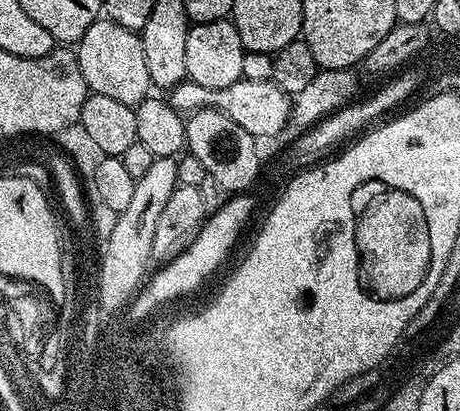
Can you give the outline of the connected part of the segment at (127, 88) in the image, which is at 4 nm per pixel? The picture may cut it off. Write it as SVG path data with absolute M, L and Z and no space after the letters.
M110 19L97 20L78 41L77 52L81 73L85 75L90 92L106 95L132 107L152 96L153 86L149 79L149 66L145 64L145 47L142 36L136 30Z

